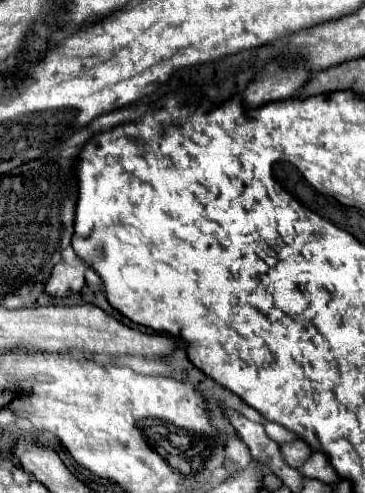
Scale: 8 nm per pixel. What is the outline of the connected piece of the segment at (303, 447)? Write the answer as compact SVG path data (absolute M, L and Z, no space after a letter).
M295 440L295 442L283 444L281 452L283 452L283 458L289 466L299 468L299 464L303 464L303 460L307 460L307 456L311 456L313 450L303 440Z

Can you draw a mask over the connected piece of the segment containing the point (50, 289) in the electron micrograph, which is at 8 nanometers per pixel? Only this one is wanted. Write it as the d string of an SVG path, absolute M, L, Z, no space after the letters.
M79 260L77 266L67 266L67 264L59 262L53 268L53 272L51 272L51 276L49 276L47 284L45 284L45 292L49 296L57 296L57 298L71 296L71 294L79 292L83 288L83 284L85 284L83 276L85 276L87 268L89 266L83 260Z

